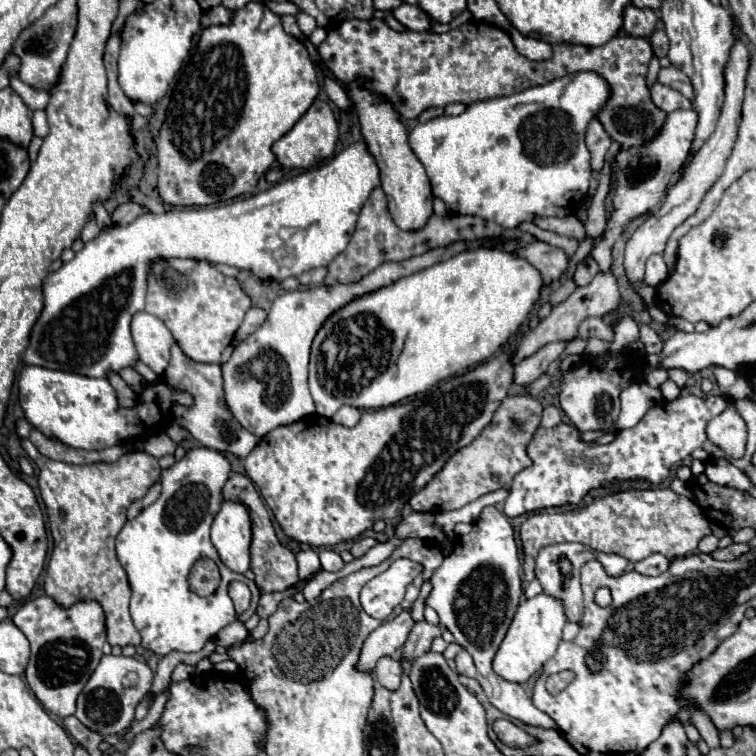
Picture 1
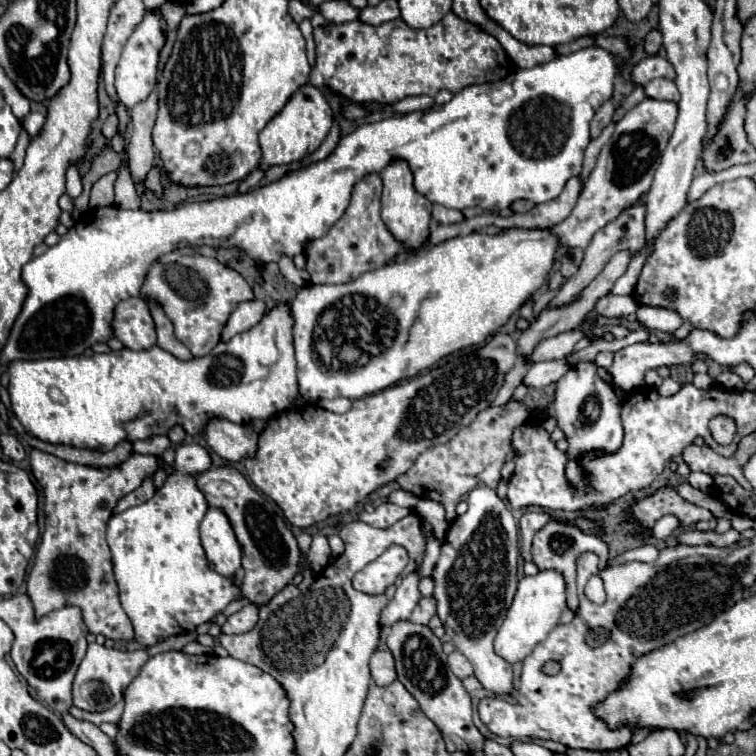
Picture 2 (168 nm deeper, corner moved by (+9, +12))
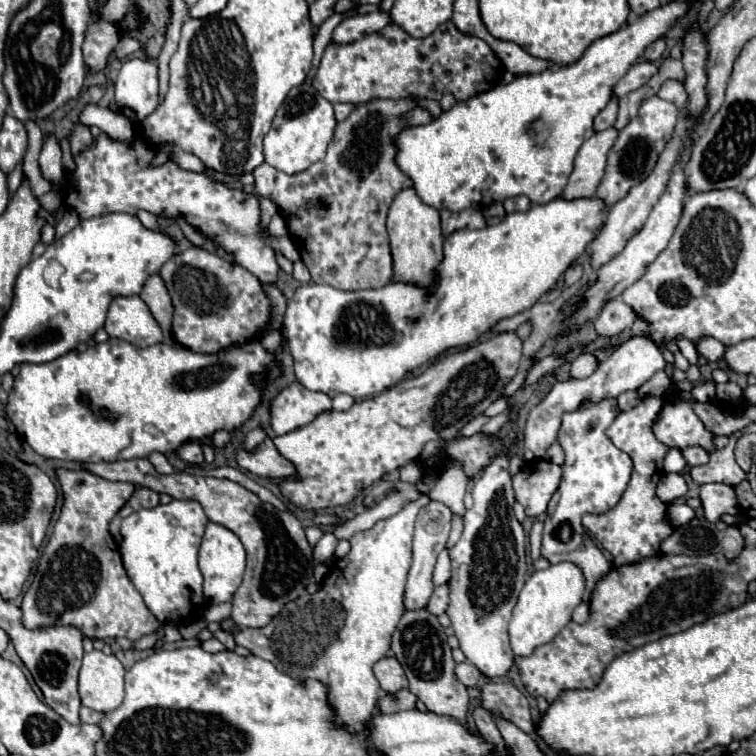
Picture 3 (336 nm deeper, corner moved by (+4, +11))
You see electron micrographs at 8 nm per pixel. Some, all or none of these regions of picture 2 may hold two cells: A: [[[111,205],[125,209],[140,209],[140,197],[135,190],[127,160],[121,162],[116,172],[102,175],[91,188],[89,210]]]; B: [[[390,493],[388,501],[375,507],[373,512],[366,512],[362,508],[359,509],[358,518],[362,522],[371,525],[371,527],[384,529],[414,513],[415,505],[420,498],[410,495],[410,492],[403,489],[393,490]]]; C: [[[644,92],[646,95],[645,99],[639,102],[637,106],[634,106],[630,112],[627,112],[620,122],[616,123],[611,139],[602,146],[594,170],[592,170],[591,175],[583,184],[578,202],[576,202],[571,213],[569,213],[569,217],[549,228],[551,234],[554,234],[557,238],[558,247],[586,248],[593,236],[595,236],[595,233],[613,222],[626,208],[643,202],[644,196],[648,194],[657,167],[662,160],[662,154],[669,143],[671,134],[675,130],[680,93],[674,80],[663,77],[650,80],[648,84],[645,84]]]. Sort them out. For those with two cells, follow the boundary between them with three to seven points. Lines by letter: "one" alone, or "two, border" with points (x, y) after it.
A: two, border (116, 172), (113, 183), (114, 204)
B: two, border (387, 501), (409, 507), (413, 510)
C: two, border (646, 97), (670, 100), (677, 103)

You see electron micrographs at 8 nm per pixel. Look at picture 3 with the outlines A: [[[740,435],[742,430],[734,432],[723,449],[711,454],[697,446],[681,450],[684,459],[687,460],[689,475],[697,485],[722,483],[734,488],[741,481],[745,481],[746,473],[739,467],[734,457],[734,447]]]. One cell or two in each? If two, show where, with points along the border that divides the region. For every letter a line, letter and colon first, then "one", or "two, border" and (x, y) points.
A: two, border (709, 454), (708, 460), (705, 463), (688, 468)

